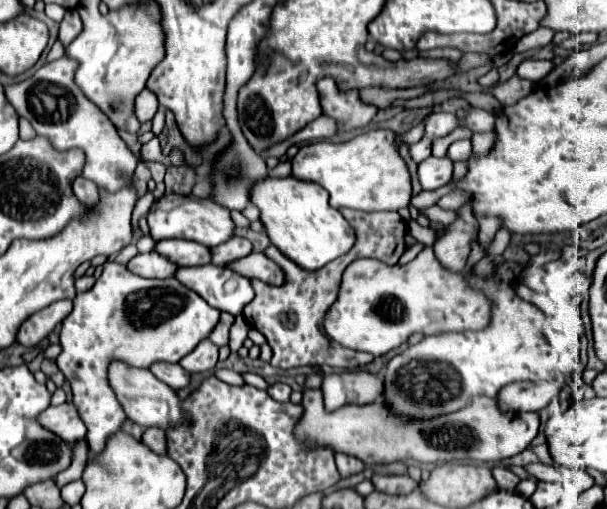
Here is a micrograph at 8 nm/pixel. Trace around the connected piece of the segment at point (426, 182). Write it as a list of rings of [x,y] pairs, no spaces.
[[[429,156],[419,164],[419,182],[423,190],[437,190],[451,180],[453,162],[449,158]]]

